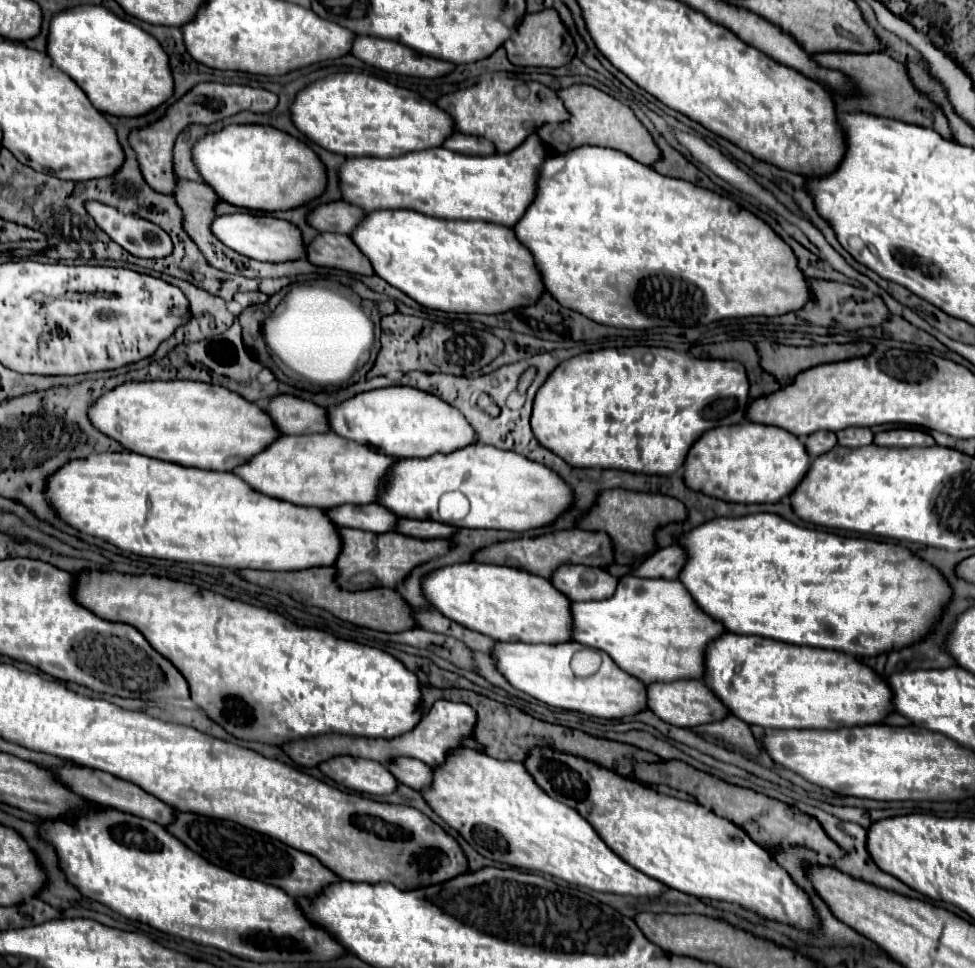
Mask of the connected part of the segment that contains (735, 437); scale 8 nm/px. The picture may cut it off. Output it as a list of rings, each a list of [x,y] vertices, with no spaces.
[[[744,422],[738,426],[706,430],[706,434],[702,434],[688,450],[684,460],[684,482],[688,488],[724,502],[764,504],[780,502],[780,498],[788,496],[808,468],[810,456],[794,434],[776,426]]]

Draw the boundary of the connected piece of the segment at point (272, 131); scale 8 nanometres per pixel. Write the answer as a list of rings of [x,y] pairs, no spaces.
[[[232,124],[222,132],[200,138],[192,150],[200,176],[224,202],[260,212],[300,208],[322,196],[328,184],[326,166],[318,154],[298,138],[272,126]]]

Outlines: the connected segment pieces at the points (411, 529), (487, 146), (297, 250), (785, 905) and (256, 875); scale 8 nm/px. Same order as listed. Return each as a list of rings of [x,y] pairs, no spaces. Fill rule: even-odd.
[[[400,520],[398,528],[400,534],[414,536],[414,538],[452,538],[458,528],[442,522],[432,522],[432,520]]]
[[[456,132],[454,136],[450,136],[444,144],[444,148],[460,152],[460,154],[468,154],[468,156],[492,156],[496,154],[496,148],[492,142],[488,142],[486,138],[478,138],[478,136],[466,136]]]
[[[254,214],[218,216],[212,222],[212,230],[218,236],[218,240],[224,242],[228,248],[260,262],[292,262],[306,256],[302,230],[290,224],[288,220],[280,220],[274,216],[254,216]]]
[[[534,746],[522,764],[548,796],[578,810],[614,854],[646,876],[698,898],[740,904],[764,918],[808,930],[818,926],[810,898],[792,882],[786,870],[742,828],[716,816],[698,802],[660,794],[552,746]]]
[[[176,812],[176,822],[170,824],[166,830],[170,830],[170,834],[174,834],[196,854],[204,856],[208,862],[226,868],[238,876],[278,886],[286,890],[286,894],[290,894],[292,898],[314,898],[314,894],[322,892],[326,886],[340,882],[340,878],[324,864],[320,864],[314,856],[294,850],[274,838],[262,836],[228,820],[214,820],[198,814]]]

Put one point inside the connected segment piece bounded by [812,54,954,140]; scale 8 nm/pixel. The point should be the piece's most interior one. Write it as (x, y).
(886, 90)

